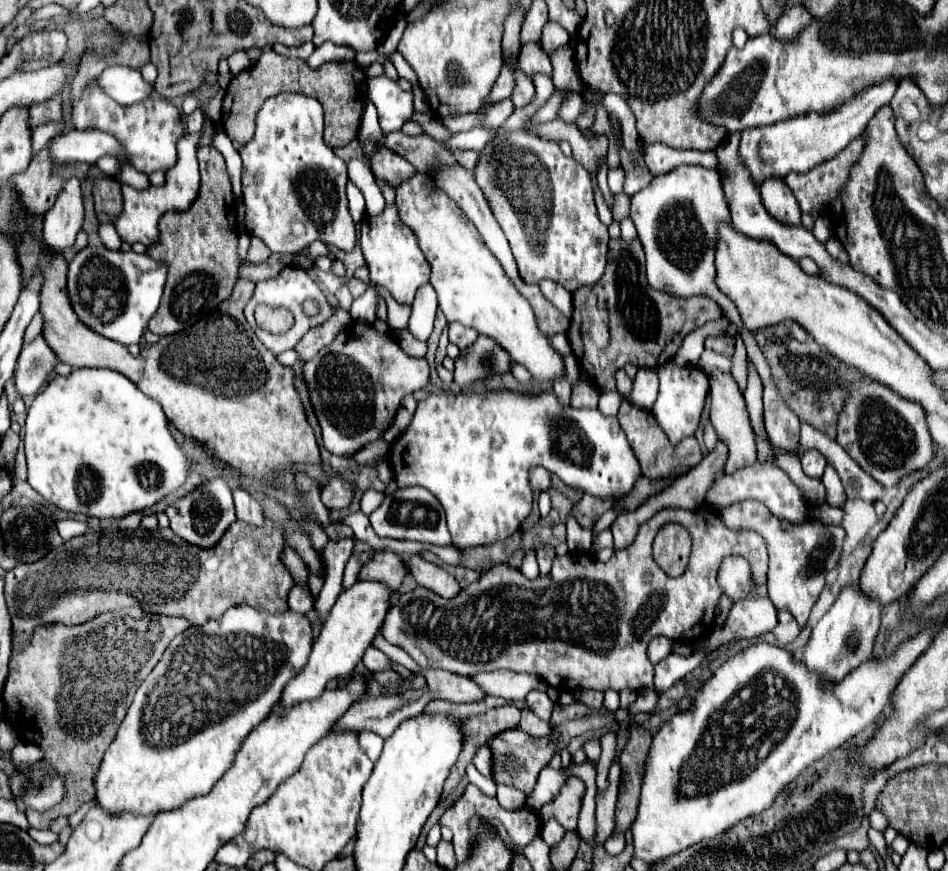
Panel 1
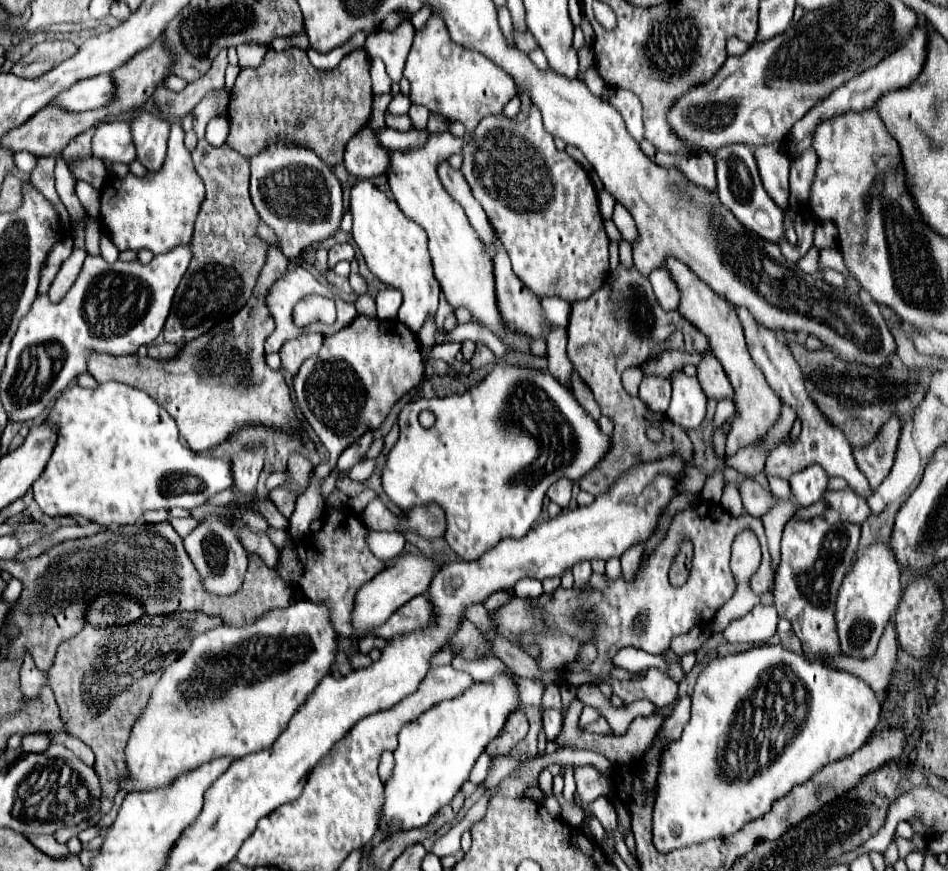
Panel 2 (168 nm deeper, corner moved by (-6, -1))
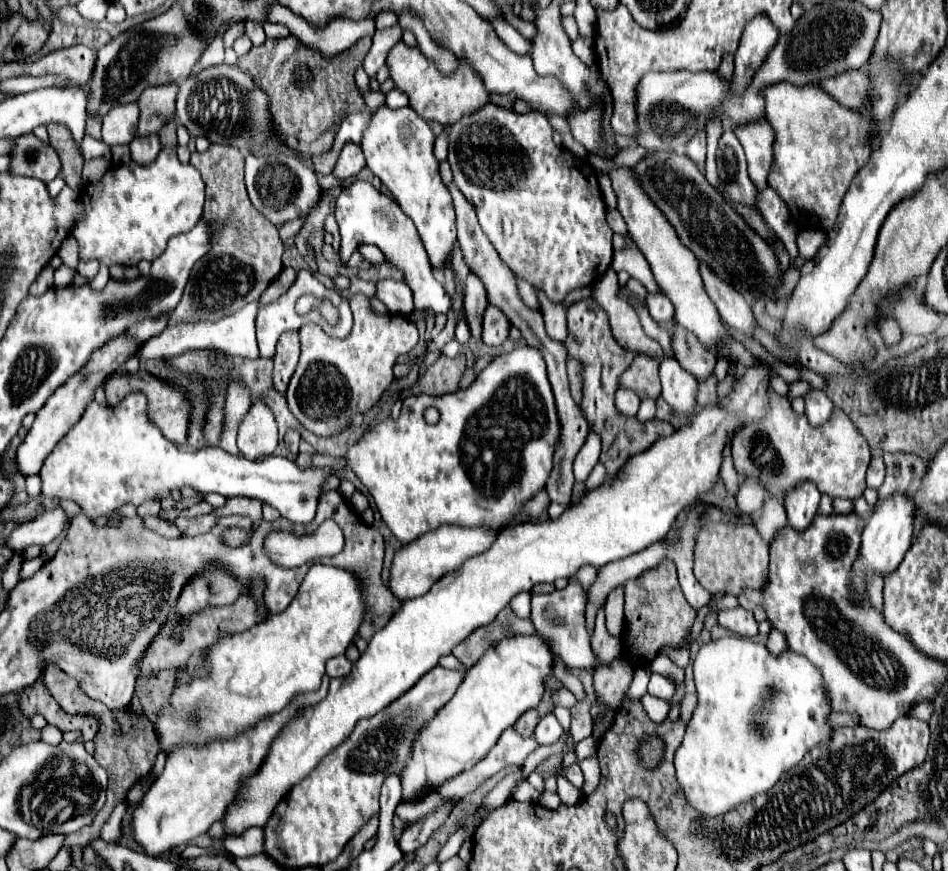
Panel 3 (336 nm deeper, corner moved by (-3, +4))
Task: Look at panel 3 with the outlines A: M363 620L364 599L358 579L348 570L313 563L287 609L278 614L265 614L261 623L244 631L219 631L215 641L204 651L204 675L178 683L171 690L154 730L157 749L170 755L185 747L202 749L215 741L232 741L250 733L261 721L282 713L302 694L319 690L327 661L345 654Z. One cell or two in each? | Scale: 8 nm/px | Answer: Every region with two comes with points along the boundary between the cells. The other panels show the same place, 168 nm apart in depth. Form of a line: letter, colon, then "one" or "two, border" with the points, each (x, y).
A: one

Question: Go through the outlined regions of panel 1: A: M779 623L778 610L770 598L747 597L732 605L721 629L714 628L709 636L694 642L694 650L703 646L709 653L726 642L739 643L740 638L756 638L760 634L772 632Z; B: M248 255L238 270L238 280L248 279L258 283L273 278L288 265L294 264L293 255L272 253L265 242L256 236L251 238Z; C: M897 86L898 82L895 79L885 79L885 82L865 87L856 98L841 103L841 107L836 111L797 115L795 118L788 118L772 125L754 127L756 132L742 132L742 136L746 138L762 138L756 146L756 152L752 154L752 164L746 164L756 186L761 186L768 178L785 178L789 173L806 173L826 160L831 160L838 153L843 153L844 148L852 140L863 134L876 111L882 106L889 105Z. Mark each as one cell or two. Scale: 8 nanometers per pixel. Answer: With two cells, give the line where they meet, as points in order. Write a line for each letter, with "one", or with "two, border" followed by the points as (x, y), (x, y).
A: one
B: two, border (272, 253), (263, 262), (245, 262)
C: one

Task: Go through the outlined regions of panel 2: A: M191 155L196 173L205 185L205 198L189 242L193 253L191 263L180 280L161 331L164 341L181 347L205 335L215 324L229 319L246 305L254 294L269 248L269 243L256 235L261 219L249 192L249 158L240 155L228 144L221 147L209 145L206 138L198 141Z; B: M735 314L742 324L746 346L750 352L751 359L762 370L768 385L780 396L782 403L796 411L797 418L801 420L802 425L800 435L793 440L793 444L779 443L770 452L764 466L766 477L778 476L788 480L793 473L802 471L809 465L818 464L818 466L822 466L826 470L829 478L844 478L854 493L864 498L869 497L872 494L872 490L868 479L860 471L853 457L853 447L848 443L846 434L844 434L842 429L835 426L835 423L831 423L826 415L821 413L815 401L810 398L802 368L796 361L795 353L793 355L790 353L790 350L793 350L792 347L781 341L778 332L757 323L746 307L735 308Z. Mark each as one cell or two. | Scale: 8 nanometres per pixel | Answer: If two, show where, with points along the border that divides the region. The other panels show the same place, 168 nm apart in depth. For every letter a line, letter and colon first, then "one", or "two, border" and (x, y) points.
A: one
B: one

